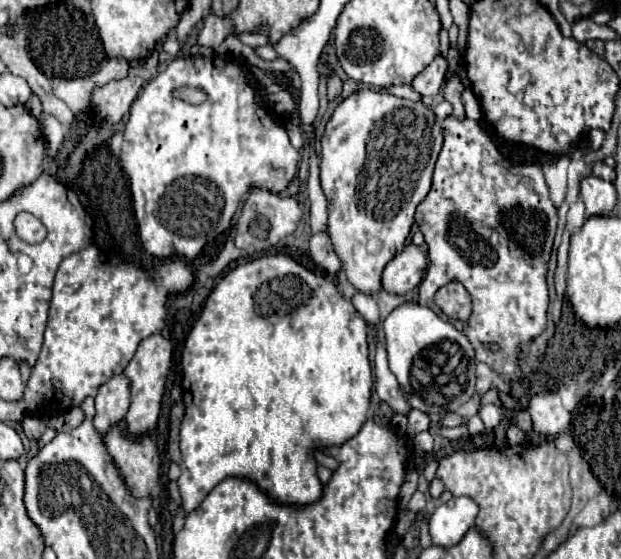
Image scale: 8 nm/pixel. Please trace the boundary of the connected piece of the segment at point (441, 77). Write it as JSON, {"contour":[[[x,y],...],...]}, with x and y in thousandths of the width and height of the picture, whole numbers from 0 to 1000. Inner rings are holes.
{"contour":[[[704,100],[668,143],[665,143],[665,157],[678,168],[678,172],[700,172],[713,147],[717,147],[717,125],[720,125],[720,107],[713,100]]]}

